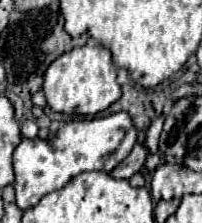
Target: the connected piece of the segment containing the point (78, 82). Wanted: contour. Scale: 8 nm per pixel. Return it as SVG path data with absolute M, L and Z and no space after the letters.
M81 46L61 54L45 72L43 92L47 104L55 112L95 116L107 110L121 98L121 86L117 84L117 66L113 64L111 50L107 46Z

